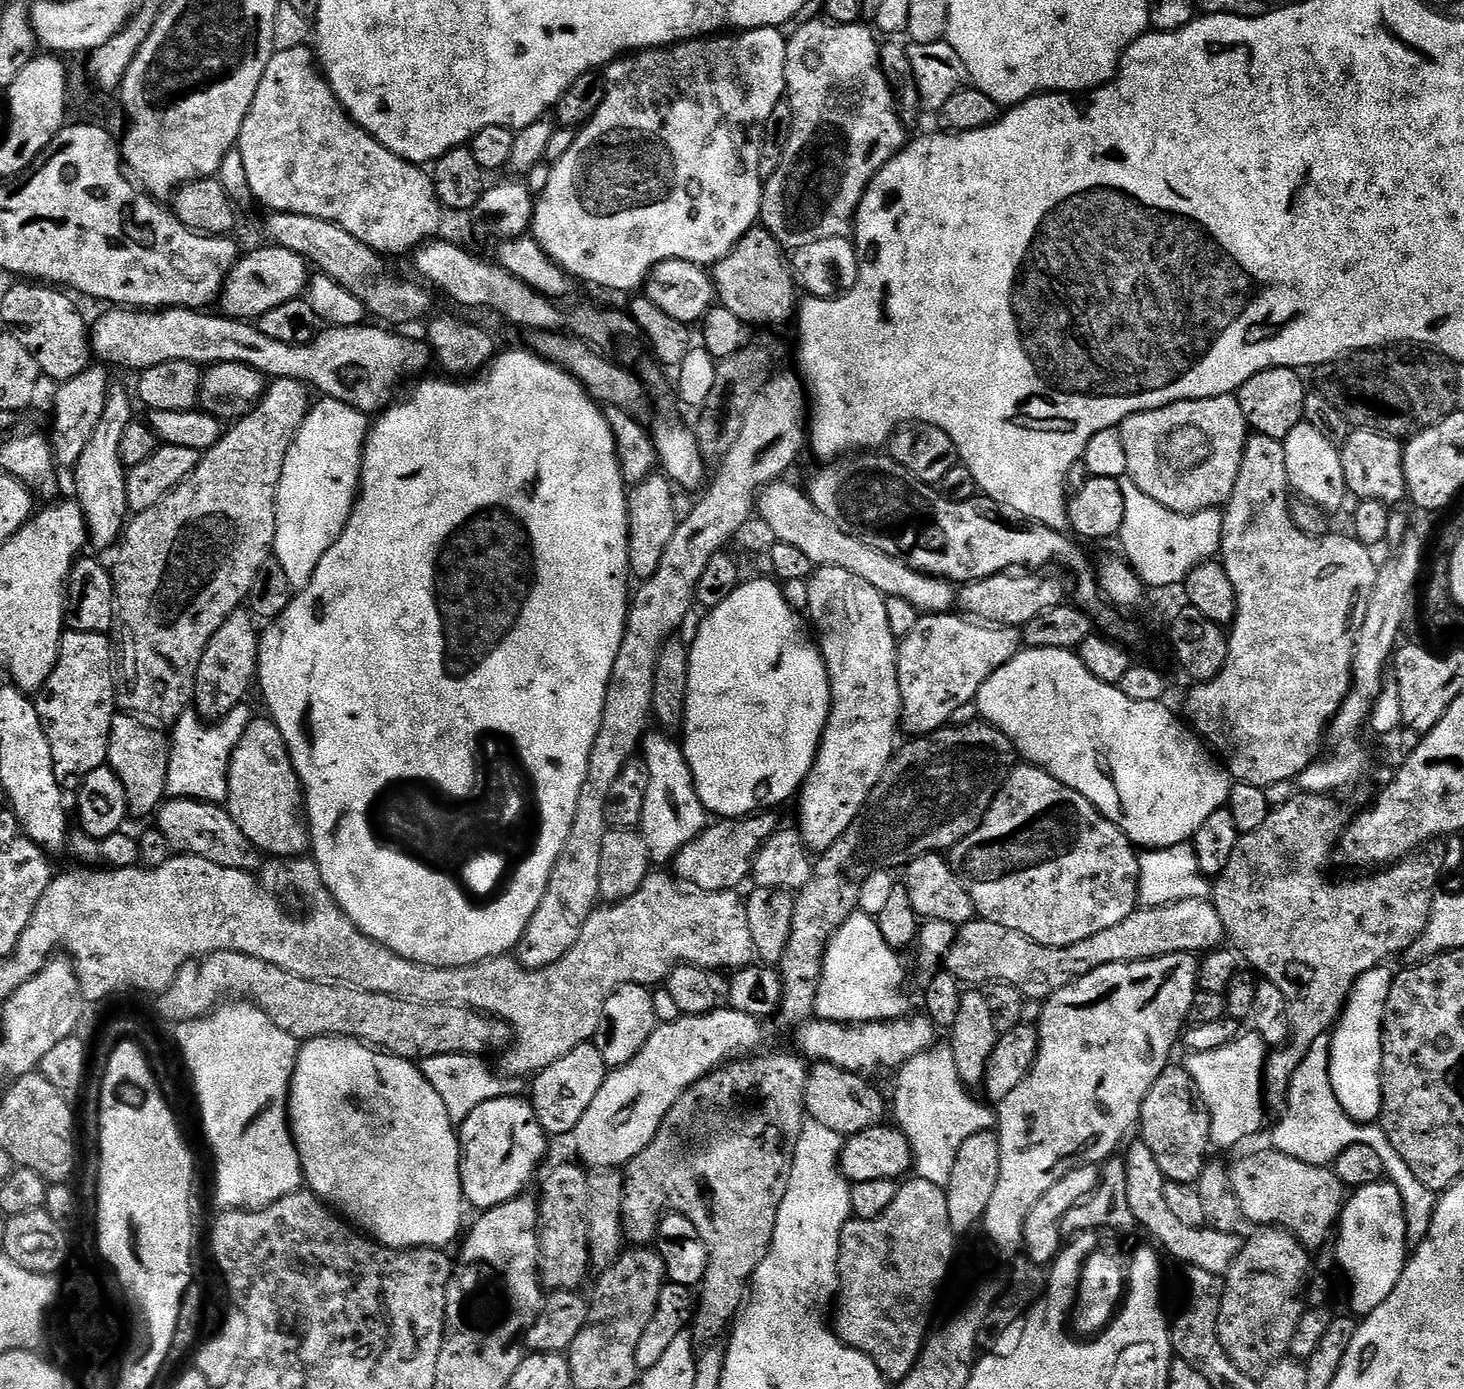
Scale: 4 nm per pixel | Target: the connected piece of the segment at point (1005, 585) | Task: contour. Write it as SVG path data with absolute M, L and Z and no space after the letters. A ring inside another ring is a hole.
M1000 572L985 580L976 580L965 584L958 592L958 608L965 617L989 626L1023 629L1030 618L1038 618L1051 608L1058 608L1065 603L1064 588L1048 574L1009 574Z

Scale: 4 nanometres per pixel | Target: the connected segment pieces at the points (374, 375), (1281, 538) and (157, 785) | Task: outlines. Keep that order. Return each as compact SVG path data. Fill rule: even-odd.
M119 306L108 310L105 316L100 316L90 328L90 339L92 341L92 355L101 365L113 366L117 364L120 368L133 368L136 374L145 372L148 368L154 366L162 366L162 362L190 362L191 364L198 364L201 366L211 366L213 364L221 364L222 362L238 362L242 366L250 366L254 370L258 370L265 378L275 378L278 380L300 380L303 384L316 388L329 400L337 400L351 408L357 408L358 411L365 414L376 414L381 410L389 407L393 403L394 397L392 395L396 392L396 387L400 384L400 379L403 376L419 377L424 367L427 366L428 360L430 364L430 349L427 343L416 340L403 340L400 336L395 336L395 331L389 330L384 326L376 326L380 328L368 328L369 326L361 326L358 328L345 328L343 326L328 326L317 335L316 339L311 340L309 344L287 344L286 342L274 342L274 338L266 338L266 334L262 334L262 330L255 323L247 320L232 320L229 316L223 314L215 314L216 316L207 316L209 313L204 310L197 310L194 308L165 308L163 310L129 310Z
M1249 435L1242 454L1242 466L1238 470L1238 482L1234 482L1234 494L1229 498L1223 513L1224 525L1218 556L1224 565L1226 574L1230 574L1230 582L1234 582L1236 618L1232 621L1230 631L1227 633L1226 666L1222 666L1222 670L1213 680L1206 680L1192 686L1188 692L1188 701L1184 704L1185 713L1183 712L1183 715L1186 720L1186 715L1188 715L1187 723L1190 725L1191 731L1199 736L1201 741L1219 757L1224 767L1231 772L1233 781L1272 790L1275 784L1284 784L1287 780L1295 781L1308 767L1316 763L1321 755L1320 747L1324 744L1324 736L1326 740L1326 733L1329 731L1333 718L1336 717L1337 710L1342 706L1346 694L1352 689L1354 632L1353 629L1348 629L1348 619L1355 614L1356 608L1357 612L1367 608L1370 594L1376 588L1378 560L1372 557L1373 553L1365 544L1360 543L1351 535L1307 536L1294 526L1290 507L1290 485L1286 474L1284 441L1275 440L1269 436Z
M118 714L112 720L108 743L107 767L118 774L126 790L129 817L148 816L159 809L166 799L168 790L168 754L170 740L167 735L155 732L143 719L132 714Z

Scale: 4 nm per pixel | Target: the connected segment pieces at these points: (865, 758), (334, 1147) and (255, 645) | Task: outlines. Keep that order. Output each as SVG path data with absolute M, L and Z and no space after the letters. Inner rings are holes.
M841 568L813 571L806 587L807 615L826 662L832 709L814 766L800 785L798 831L813 853L822 854L859 818L864 803L896 755L896 731L902 728L902 694L896 665L898 637L886 597L870 582L862 582L850 570Z
M315 1036L312 1040L303 1041L296 1053L296 1069L292 1075L292 1086L288 1097L288 1122L292 1126L292 1137L296 1140L296 1149L300 1155L300 1169L304 1172L303 1183L307 1185L312 1195L324 1201L329 1208L339 1213L345 1221L351 1222L361 1233L367 1234L377 1244L383 1244L386 1248L399 1248L401 1250L413 1250L416 1248L444 1250L449 1247L447 1244L454 1243L453 1245L455 1245L461 1239L462 1229L465 1227L464 1208L466 1209L466 1201L464 1199L464 1187L460 1181L460 1137L458 1135L458 1128L457 1125L453 1124L450 1114L446 1114L446 1106L442 1103L438 1090L434 1090L434 1086L430 1086L430 1082L420 1073L419 1067L413 1061L403 1060L400 1056L390 1056L387 1052L369 1048L367 1044L361 1044L359 1040L351 1040L349 1036Z
M238 610L226 618L226 622L210 638L206 650L200 659L198 674L196 675L196 691L194 693L194 711L199 714L200 719L205 722L224 720L230 710L241 707L248 696L248 691L253 691L256 680L256 663L260 660L260 638L261 633L256 632L257 621L247 611Z

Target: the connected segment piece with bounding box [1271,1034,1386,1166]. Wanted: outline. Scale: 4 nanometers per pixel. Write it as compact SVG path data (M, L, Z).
M1331 1035L1314 1038L1306 1058L1302 1058L1298 1070L1294 1070L1288 1091L1288 1106L1277 1119L1281 1120L1272 1132L1271 1147L1275 1151L1314 1166L1335 1165L1342 1150L1350 1150L1350 1146L1365 1144L1383 1149L1386 1144L1383 1128L1375 1123L1359 1124L1346 1114L1346 1110L1342 1110L1342 1102L1338 1102L1338 1094L1334 1094L1334 1086L1330 1082L1331 1049Z

